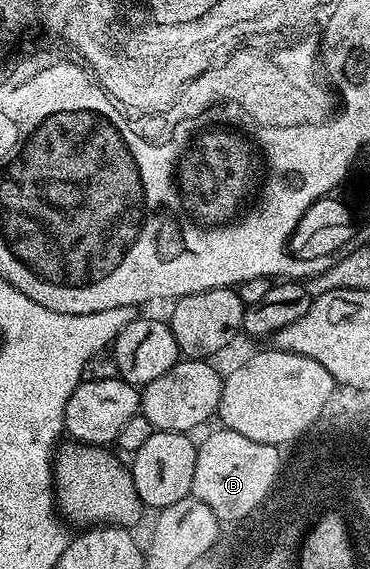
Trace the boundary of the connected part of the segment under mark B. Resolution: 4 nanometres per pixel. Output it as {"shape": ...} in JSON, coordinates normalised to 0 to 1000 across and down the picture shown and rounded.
{"shape":[[[608,756],[535,784],[530,833],[519,833],[519,870],[551,882],[589,914],[649,907],[705,879],[719,859],[746,847],[754,826],[735,780],[681,777],[681,770],[659,770],[659,763]]]}

